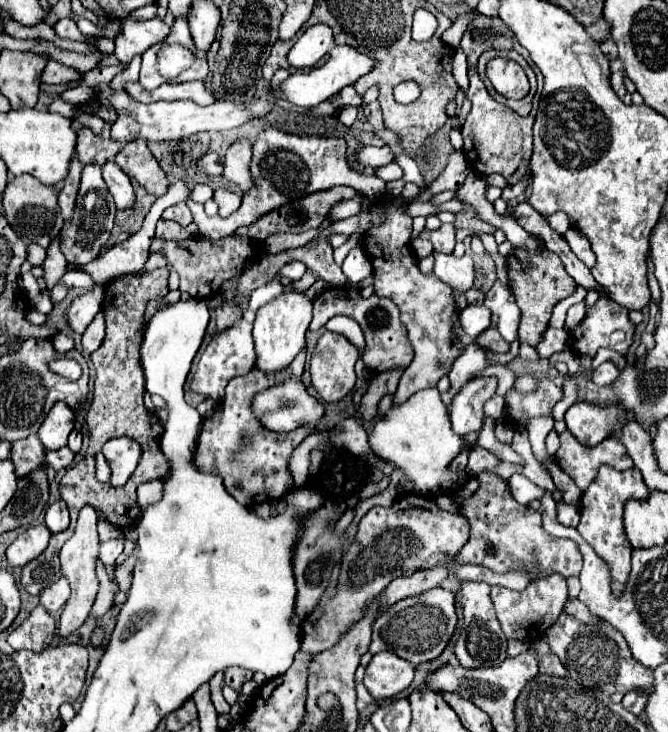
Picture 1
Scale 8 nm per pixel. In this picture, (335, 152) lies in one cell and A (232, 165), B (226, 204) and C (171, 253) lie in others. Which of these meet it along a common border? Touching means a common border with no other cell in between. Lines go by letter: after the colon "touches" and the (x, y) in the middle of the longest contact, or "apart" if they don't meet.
A: touches (250, 171)
B: touches (234, 211)
C: touches (215, 239)

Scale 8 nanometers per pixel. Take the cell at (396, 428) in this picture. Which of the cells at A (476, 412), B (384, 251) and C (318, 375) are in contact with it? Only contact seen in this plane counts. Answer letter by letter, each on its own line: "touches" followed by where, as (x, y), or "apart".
A: touches (451, 426)
B: touches (414, 393)
C: apart

